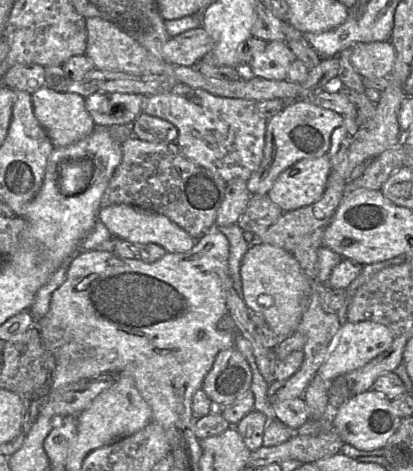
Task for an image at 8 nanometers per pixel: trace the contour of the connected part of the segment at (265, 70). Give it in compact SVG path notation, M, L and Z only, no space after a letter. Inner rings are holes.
M270 41L263 51L256 53L250 61L251 73L256 77L268 80L287 79L288 68L295 56L287 44L283 41Z

